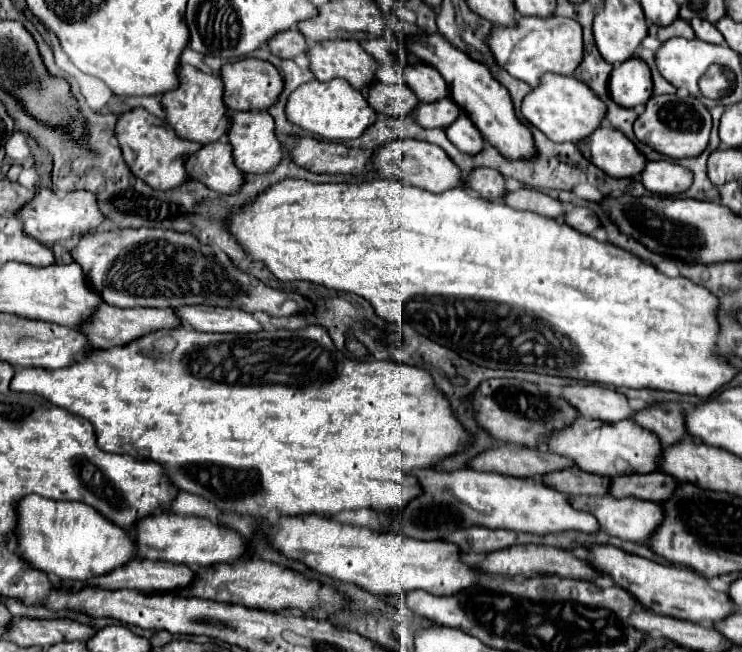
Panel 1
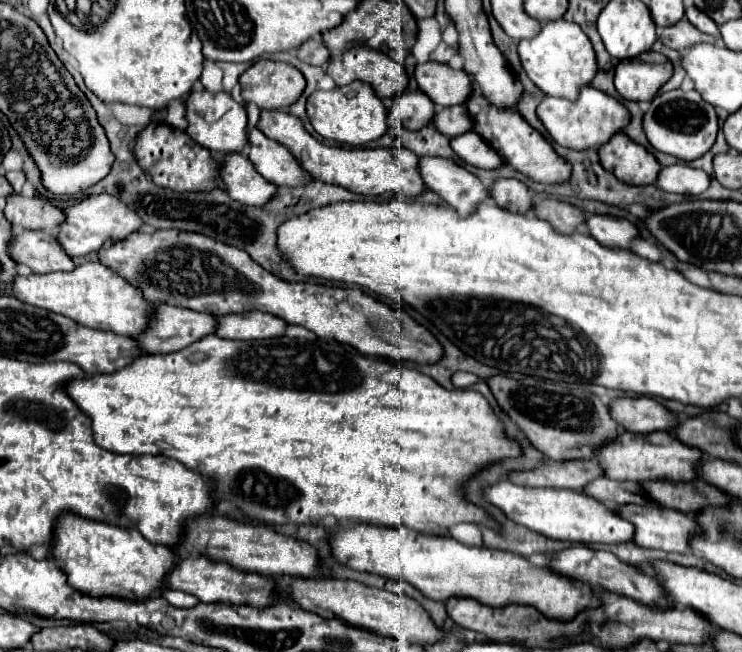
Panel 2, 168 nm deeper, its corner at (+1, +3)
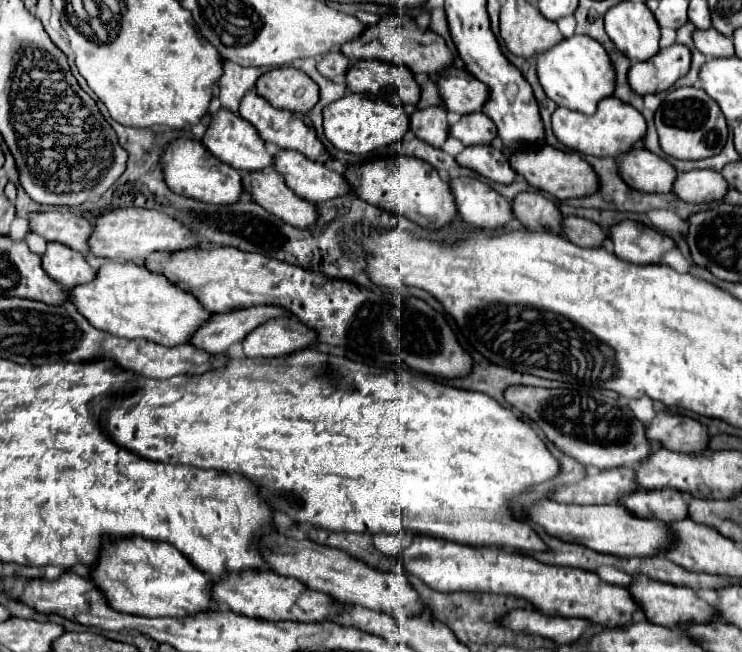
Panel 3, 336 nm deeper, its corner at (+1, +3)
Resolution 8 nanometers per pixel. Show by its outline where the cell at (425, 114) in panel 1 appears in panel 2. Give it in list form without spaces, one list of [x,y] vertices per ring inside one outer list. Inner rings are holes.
[[[455,105],[455,107],[439,109],[433,119],[433,125],[445,137],[457,137],[457,135],[463,135],[473,129],[473,119],[465,105]]]

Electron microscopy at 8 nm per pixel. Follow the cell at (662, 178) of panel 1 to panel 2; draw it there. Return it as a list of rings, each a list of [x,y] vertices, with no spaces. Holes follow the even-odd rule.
[[[671,165],[663,167],[657,179],[657,187],[667,193],[679,195],[701,195],[711,183],[711,177],[705,171],[693,169],[689,165]]]

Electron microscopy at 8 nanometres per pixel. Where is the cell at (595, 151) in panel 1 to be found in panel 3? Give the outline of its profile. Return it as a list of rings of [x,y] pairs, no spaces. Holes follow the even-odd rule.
[[[643,147],[625,151],[619,157],[617,167],[629,187],[645,193],[669,193],[677,177],[677,171],[665,159]]]

